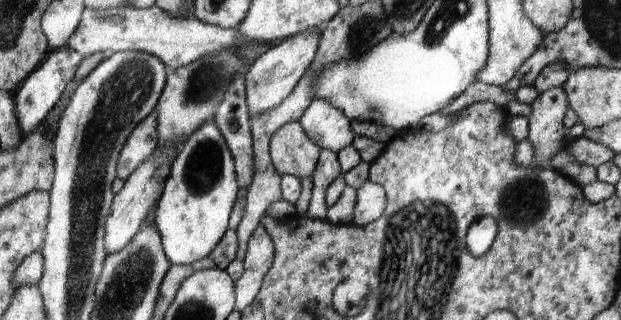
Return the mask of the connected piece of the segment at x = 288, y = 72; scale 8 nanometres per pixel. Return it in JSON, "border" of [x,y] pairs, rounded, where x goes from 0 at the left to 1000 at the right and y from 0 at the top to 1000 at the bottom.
{"border":[[[499,84],[481,106],[464,116],[440,141],[424,175],[417,175],[396,222],[398,328],[403,369],[422,359],[424,350],[441,344],[462,300],[469,294],[478,256],[501,209],[506,178],[512,166],[512,141],[520,84]]]}

